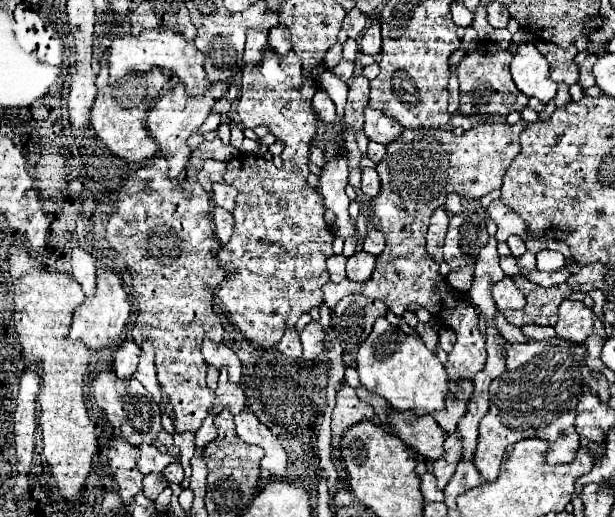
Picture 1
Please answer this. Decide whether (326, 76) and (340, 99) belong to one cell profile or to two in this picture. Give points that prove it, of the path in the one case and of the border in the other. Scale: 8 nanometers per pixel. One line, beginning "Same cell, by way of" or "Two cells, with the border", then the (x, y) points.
Same cell, by way of (336, 88)

